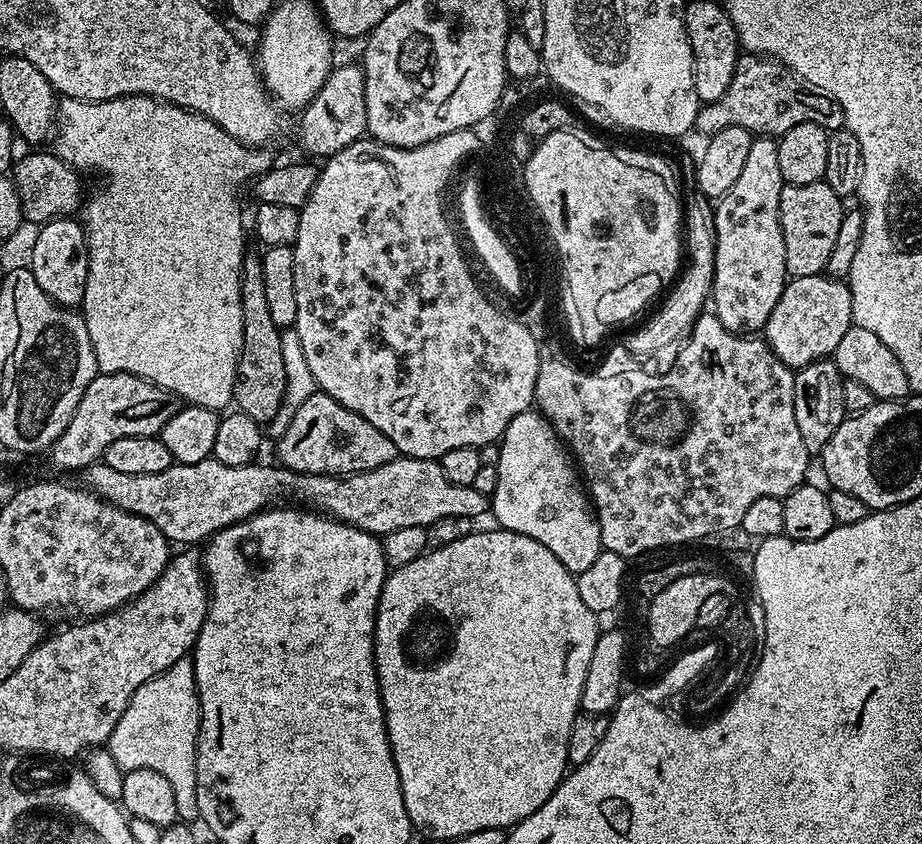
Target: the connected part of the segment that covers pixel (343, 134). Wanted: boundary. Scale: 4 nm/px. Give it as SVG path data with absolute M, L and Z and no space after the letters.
M359 63L333 67L322 90L299 113L300 144L312 156L327 158L346 150L354 141L367 133L366 126L366 82L364 70Z

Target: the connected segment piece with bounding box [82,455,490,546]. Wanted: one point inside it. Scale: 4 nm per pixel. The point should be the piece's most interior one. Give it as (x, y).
(188, 502)

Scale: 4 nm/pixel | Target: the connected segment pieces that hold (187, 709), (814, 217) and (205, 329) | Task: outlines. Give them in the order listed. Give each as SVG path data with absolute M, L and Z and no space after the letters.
M191 659L174 662L162 674L150 678L130 698L106 749L123 773L145 768L158 770L174 789L176 814L181 821L200 820L198 778L196 777L196 739L200 733L200 699Z
M823 180L809 184L785 184L780 199L782 242L786 242L786 270L789 277L819 276L830 262L838 229L846 211L845 201Z
M119 96L113 100L61 99L58 104L55 140L56 155L61 156L71 168L77 168L81 174L93 172L96 176L104 176L104 185L93 196L91 193L90 198L85 199L82 205L82 223L84 232L88 235L88 277L82 315L86 322L86 330L90 330L90 342L94 346L97 369L101 373L125 372L141 376L151 384L157 384L159 388L173 392L188 404L217 410L227 409L233 403L236 363L242 350L240 271L246 255L244 224L240 221L240 204L236 201L236 191L239 190L240 184L246 183L248 179L249 183L265 167L263 158L256 153L259 151L253 150L249 145L240 144L210 118L168 104L164 100L155 100L153 96Z

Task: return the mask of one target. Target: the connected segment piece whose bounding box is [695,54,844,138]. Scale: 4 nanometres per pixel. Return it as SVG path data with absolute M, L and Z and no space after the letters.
M742 54L736 63L734 78L730 78L730 86L726 86L726 94L722 94L722 98L714 102L700 105L695 131L701 132L701 137L707 138L718 134L718 130L726 130L730 126L742 126L742 130L752 133L753 137L779 138L786 134L786 130L790 130L790 126L798 126L802 122L814 122L829 133L837 132L844 127L844 111L838 102L834 102L834 98L830 98L825 92L817 92L816 89L809 88L800 77L794 75L780 61L766 56Z

